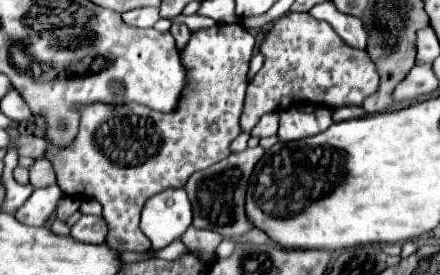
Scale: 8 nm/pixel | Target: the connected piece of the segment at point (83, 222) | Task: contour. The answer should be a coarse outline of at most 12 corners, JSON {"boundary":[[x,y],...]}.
{"boundary":[[82,216],[72,226],[72,238],[102,244],[102,216]]}

